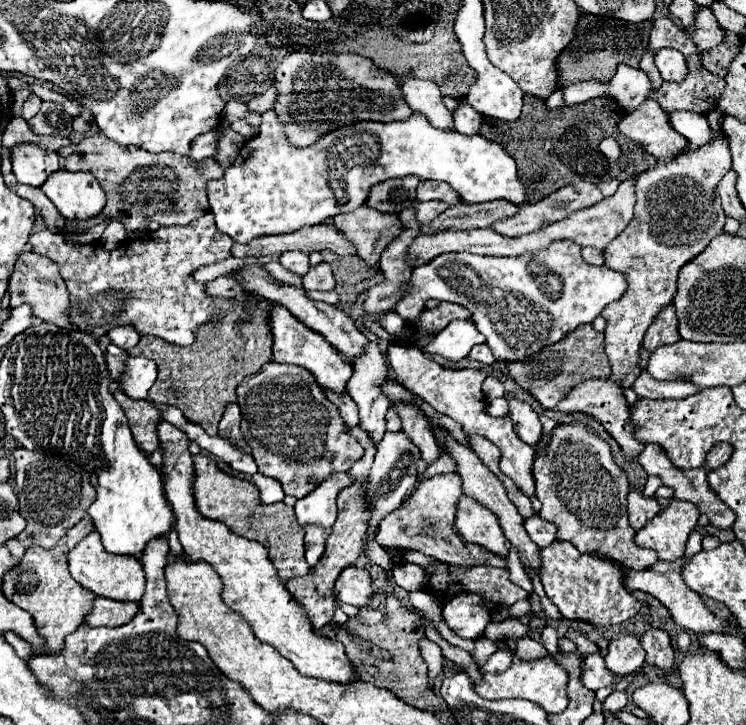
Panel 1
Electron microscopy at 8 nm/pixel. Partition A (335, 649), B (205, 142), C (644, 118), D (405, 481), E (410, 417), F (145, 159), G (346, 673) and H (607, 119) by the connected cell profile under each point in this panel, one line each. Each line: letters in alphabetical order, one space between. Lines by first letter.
A G
B
C
D
E
F
H

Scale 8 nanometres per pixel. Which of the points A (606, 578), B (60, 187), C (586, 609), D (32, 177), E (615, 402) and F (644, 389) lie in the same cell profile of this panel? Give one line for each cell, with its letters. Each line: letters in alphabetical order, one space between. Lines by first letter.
A C
B
D
E
F

